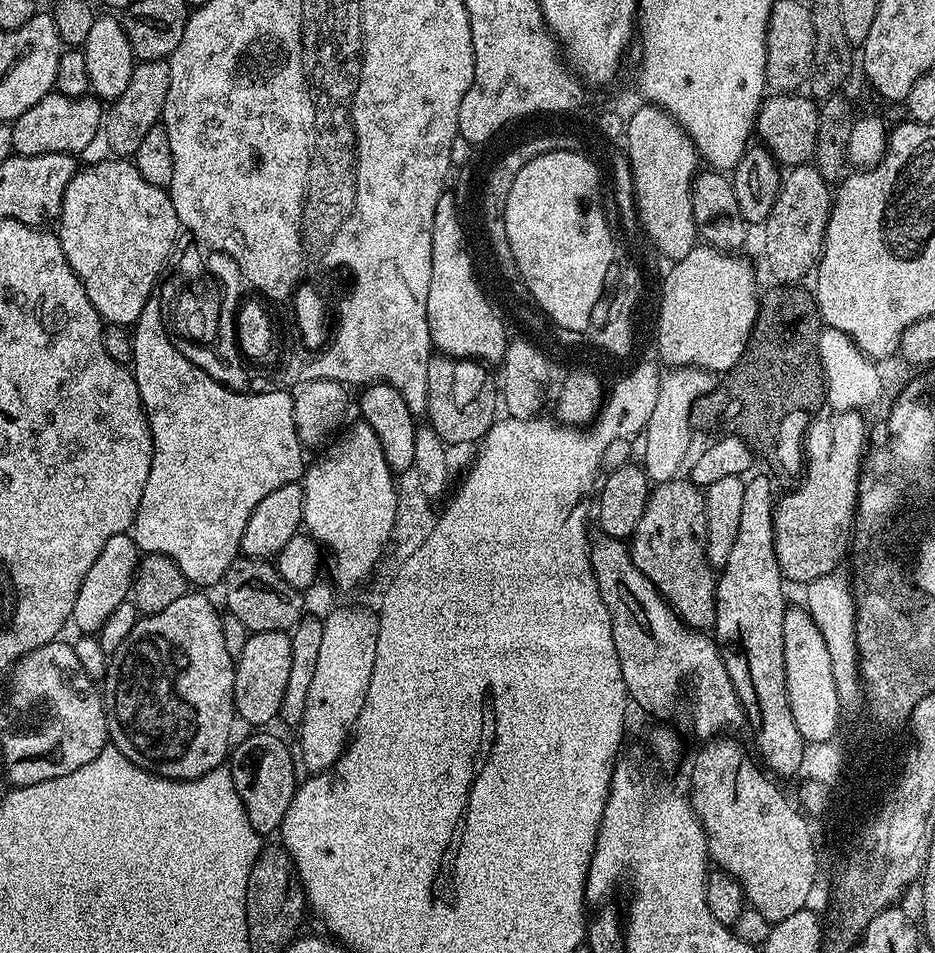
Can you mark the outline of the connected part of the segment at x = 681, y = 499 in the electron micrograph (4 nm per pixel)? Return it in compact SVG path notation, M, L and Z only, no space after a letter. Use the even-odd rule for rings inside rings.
M688 478L668 480L649 491L646 510L630 537L634 566L654 582L672 611L692 630L708 630L716 622L717 577L706 559L705 540L704 492Z

